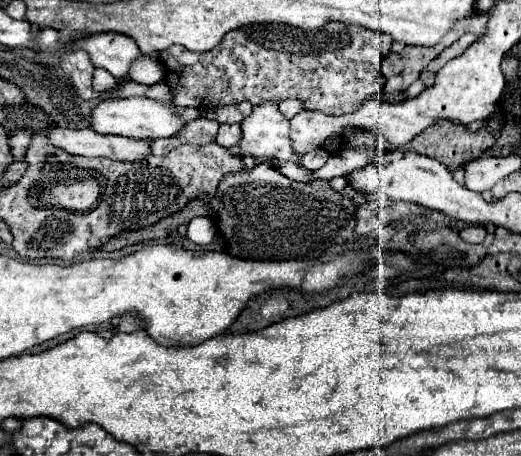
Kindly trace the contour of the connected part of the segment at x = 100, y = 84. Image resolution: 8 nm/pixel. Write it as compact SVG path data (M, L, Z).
M104 69L94 71L94 91L98 91L98 93L112 91L112 89L116 89L116 85L118 85L118 81L110 73L106 73Z

